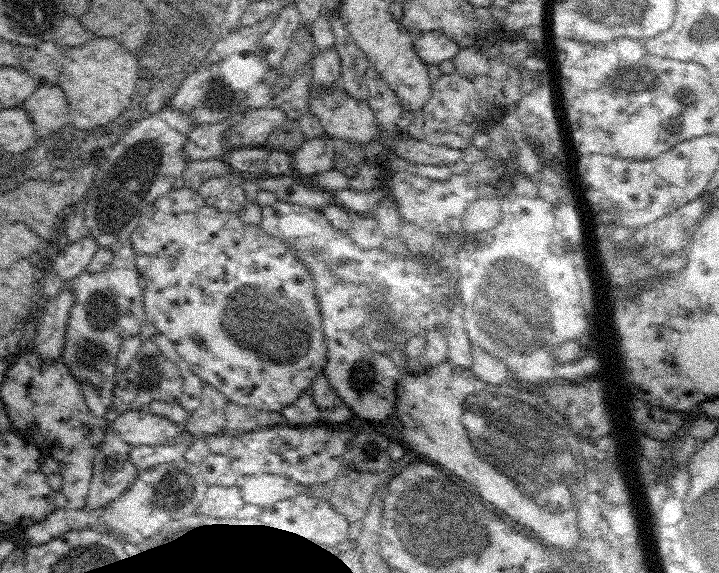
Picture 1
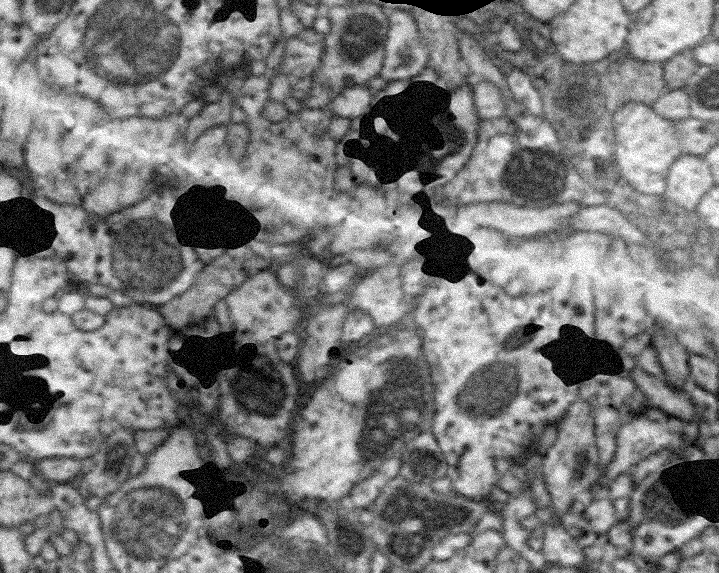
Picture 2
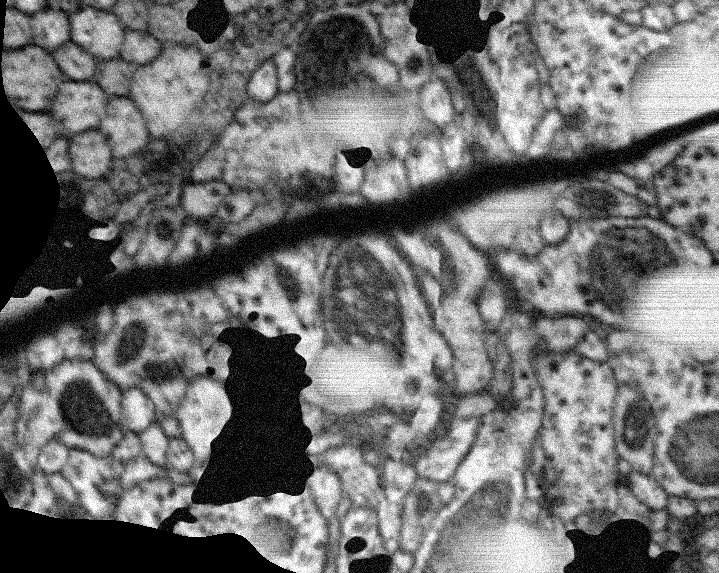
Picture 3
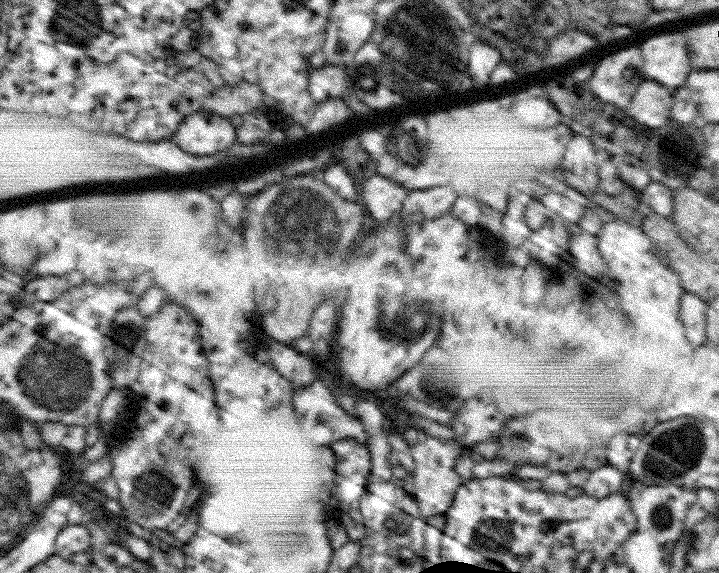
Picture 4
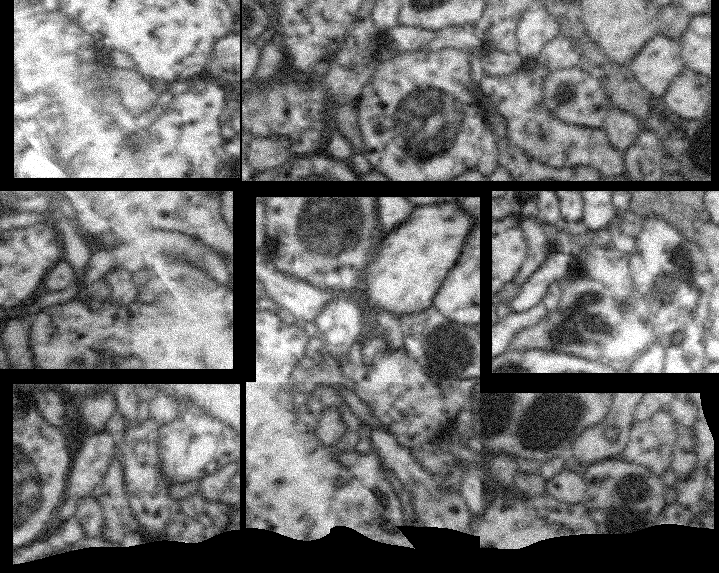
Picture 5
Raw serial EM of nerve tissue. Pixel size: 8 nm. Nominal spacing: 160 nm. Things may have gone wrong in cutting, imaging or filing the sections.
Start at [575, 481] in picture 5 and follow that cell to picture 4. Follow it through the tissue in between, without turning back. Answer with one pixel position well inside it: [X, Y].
[606, 481]

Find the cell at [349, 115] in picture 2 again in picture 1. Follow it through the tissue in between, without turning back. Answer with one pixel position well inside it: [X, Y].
[433, 48]

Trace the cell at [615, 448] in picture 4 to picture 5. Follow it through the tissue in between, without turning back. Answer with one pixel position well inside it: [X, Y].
[604, 440]

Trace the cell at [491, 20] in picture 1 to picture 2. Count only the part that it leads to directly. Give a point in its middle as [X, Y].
[302, 56]

